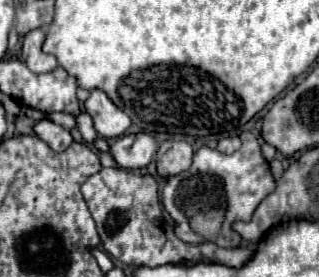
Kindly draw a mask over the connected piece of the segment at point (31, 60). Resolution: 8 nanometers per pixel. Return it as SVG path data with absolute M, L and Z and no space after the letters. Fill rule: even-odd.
M43 29L29 31L23 39L23 59L33 73L49 73L57 67L57 59L53 55L47 55L41 51L43 41L45 41Z

